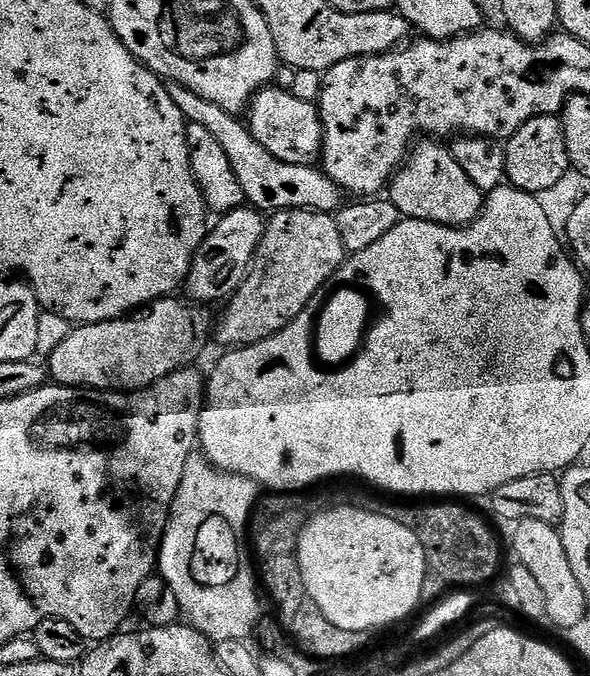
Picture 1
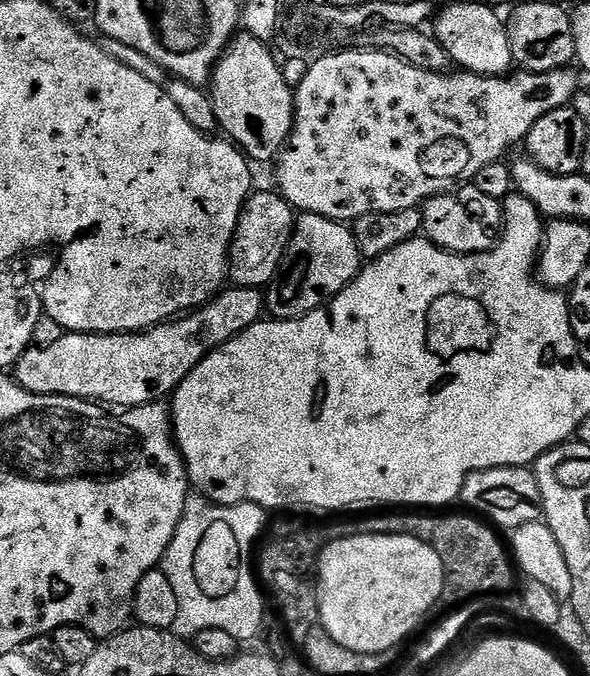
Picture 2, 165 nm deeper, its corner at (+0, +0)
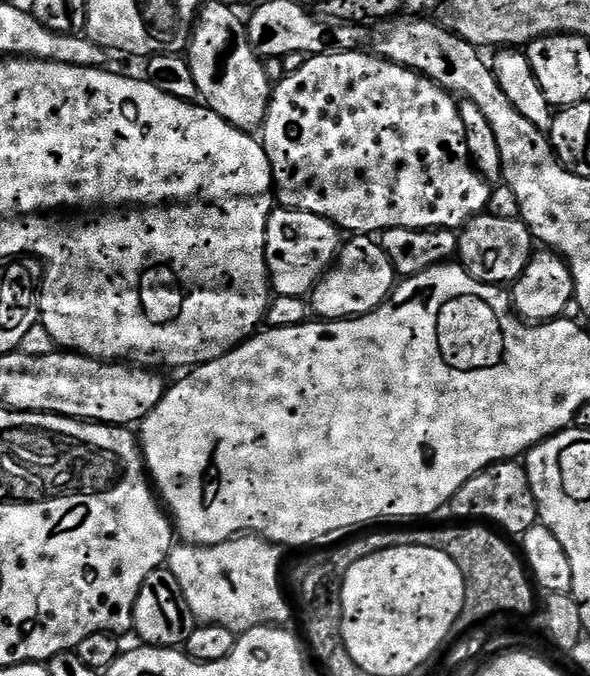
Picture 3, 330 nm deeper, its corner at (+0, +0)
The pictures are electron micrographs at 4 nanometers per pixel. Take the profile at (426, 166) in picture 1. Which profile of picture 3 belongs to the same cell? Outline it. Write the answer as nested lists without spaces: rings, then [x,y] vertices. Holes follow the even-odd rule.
[[[481,214],[469,220],[458,232],[458,260],[478,282],[511,286],[526,270],[534,251],[532,232],[523,220]]]

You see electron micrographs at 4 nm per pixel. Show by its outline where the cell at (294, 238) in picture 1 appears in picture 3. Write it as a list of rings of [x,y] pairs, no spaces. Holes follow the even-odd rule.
[[[352,234],[343,241],[335,264],[312,288],[310,308],[321,320],[353,320],[385,304],[397,283],[397,270],[386,250],[382,250],[379,239],[368,234]]]

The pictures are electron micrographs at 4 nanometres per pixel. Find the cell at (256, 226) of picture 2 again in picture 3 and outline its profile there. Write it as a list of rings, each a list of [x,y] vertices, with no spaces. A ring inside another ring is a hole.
[[[273,207],[266,226],[266,266],[277,296],[307,297],[314,285],[336,262],[342,247],[342,232],[332,221],[318,214]]]

